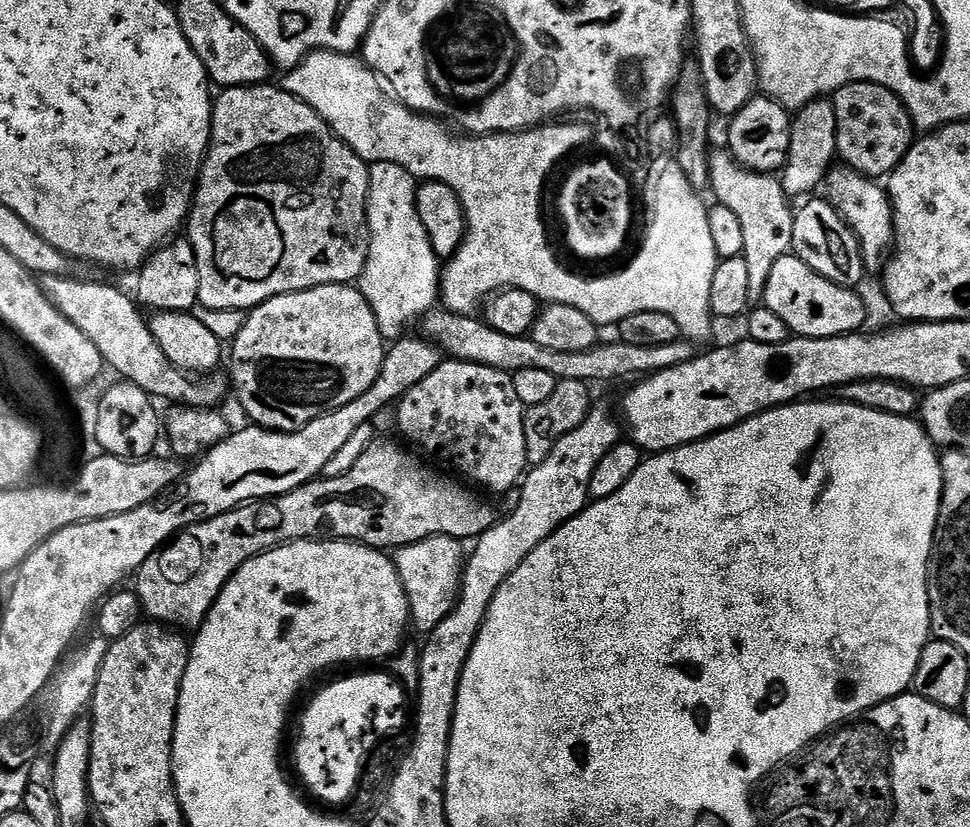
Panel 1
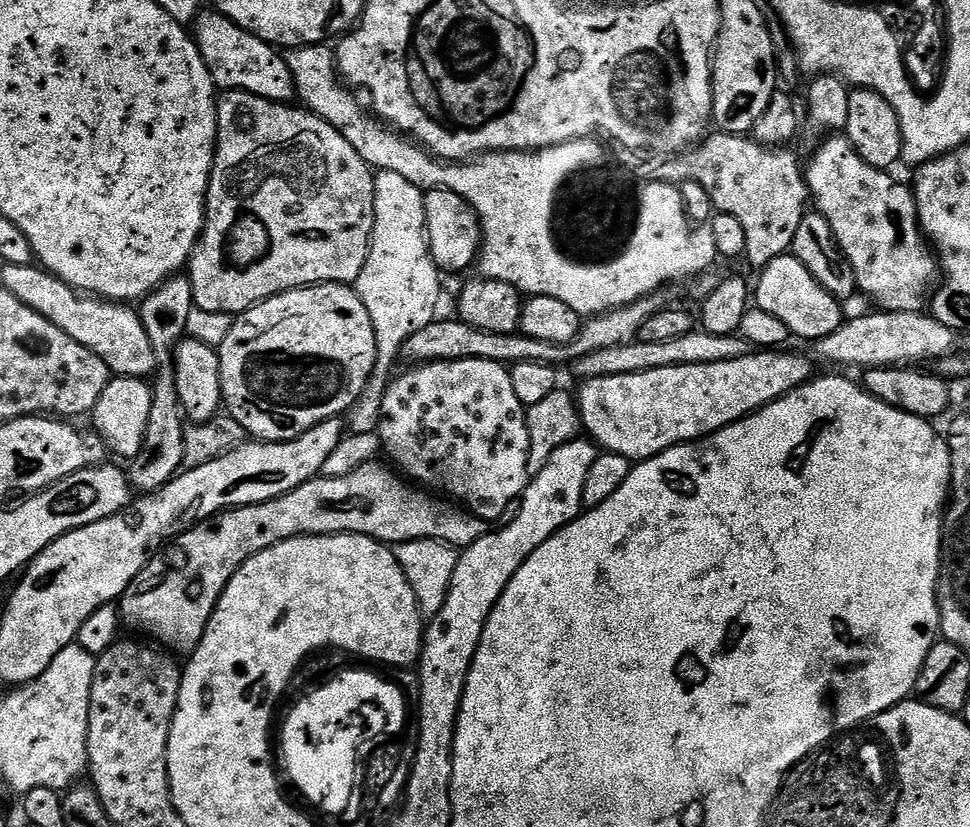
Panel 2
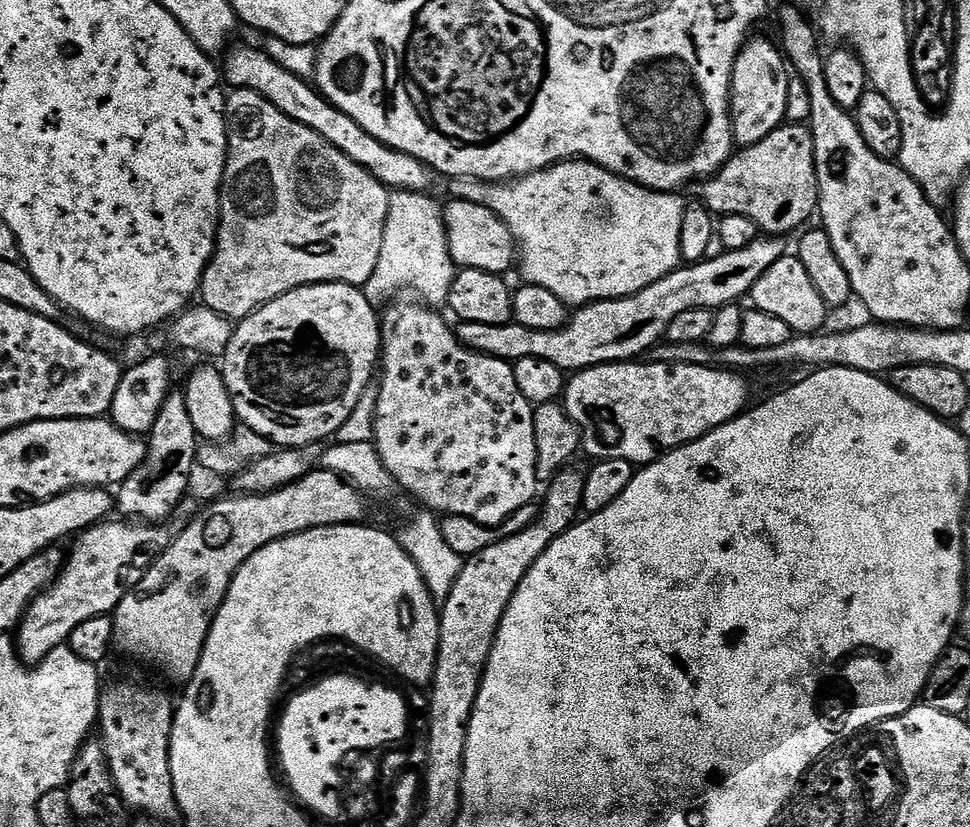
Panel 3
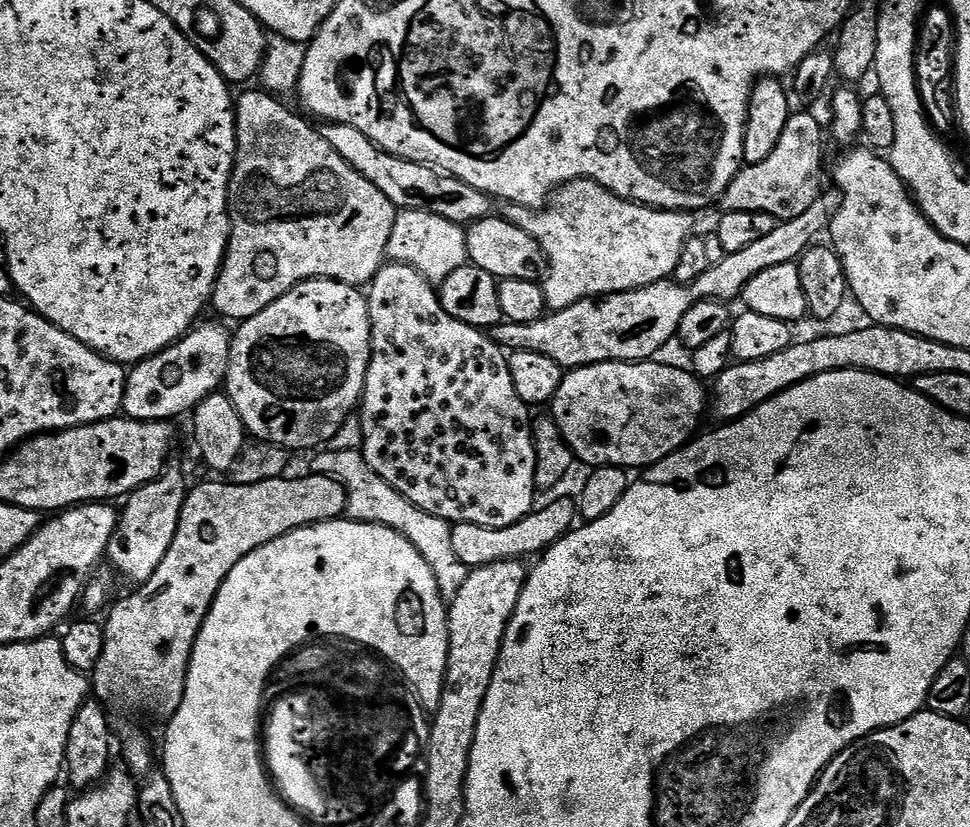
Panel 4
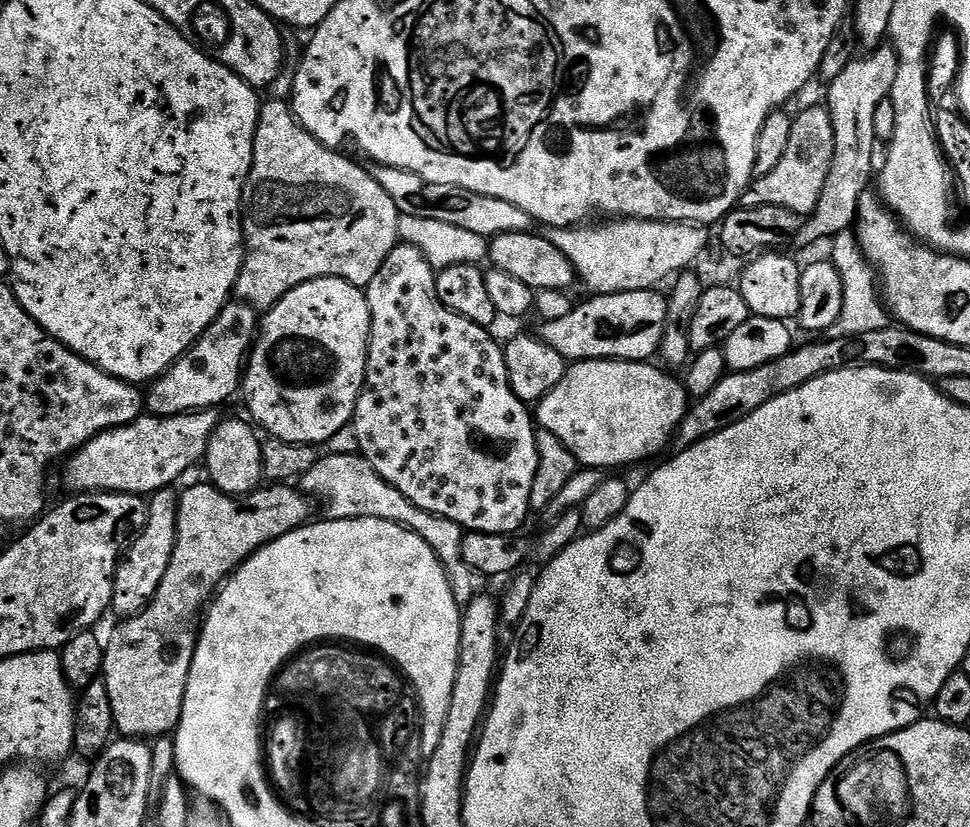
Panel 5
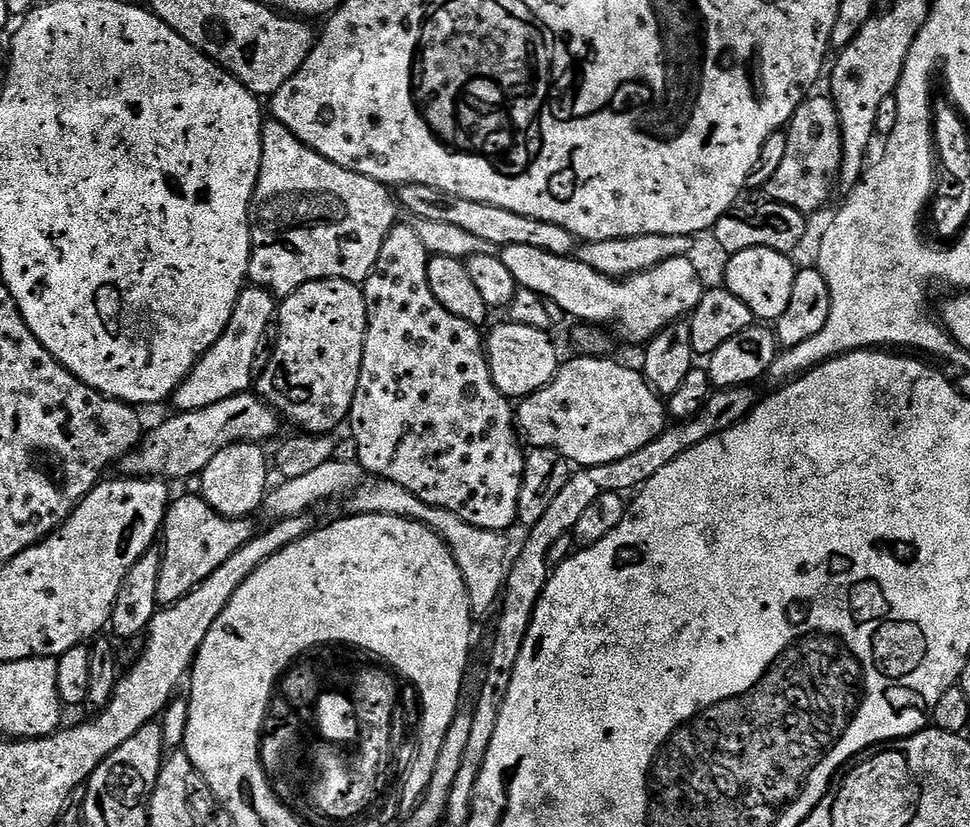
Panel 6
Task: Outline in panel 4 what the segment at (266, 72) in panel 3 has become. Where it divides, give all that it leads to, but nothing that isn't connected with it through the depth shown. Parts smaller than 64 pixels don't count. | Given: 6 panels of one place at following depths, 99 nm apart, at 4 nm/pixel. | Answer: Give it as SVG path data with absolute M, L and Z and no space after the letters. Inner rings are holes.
M328 122L323 127L319 129L320 136L326 138L326 142L330 142L330 146L334 146L334 150L341 158L351 168L358 170L358 174L362 174L362 178L366 178L366 182L378 186L378 190L382 190L382 194L386 194L386 198L390 198L390 202L397 210L406 208L426 210L430 214L450 218L450 222L465 226L473 224L475 220L493 215L494 200L487 192L474 190L474 186L466 186L466 182L453 176L438 175L437 169L429 165L390 154L379 148L366 134L362 134L362 130L349 124Z

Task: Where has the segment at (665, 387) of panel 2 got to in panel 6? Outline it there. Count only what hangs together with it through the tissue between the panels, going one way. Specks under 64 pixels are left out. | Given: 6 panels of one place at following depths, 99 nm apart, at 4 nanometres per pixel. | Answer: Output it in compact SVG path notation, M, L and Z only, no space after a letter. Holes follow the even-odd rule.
M576 354L573 360L565 359L547 386L519 401L518 428L532 448L556 448L573 465L589 468L630 458L634 450L642 450L642 446L663 434L666 427L665 401L649 386L643 371L623 368L608 359L591 354Z

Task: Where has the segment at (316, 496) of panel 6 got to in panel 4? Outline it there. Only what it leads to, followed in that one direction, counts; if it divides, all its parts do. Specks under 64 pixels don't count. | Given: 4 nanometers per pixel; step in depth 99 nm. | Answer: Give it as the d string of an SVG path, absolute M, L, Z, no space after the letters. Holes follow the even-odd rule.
M321 451L312 460L311 471L317 476L332 476L344 485L348 493L347 519L361 520L364 524L381 524L393 528L402 538L406 538L426 558L426 566L434 570L434 582L438 582L440 596L445 602L451 602L462 590L470 569L454 554L454 538L452 537L452 523L438 518L434 514L426 514L414 502L407 500L394 486L390 486L381 476L374 474L374 470L366 462L363 451L359 452L329 452Z

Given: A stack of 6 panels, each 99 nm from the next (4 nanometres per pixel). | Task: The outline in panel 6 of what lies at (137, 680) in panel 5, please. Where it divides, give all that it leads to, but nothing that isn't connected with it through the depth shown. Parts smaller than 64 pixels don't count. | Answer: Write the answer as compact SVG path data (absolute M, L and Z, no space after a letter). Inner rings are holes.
M199 494L180 496L168 505L168 512L164 515L162 529L161 572L158 574L157 602L160 606L167 606L178 602L187 592L193 592L198 585L234 550L238 550L254 534L253 521L248 518L233 518L218 514L205 502Z

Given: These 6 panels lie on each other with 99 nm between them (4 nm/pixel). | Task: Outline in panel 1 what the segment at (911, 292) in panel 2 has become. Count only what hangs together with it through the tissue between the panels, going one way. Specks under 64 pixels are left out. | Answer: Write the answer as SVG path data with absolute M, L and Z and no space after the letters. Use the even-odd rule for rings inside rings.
M847 166L833 167L826 177L827 199L856 235L860 252L864 256L865 269L869 273L879 273L885 267L885 257L889 255L894 244L892 201L889 200L887 191L876 184L879 183L873 177L863 176Z

